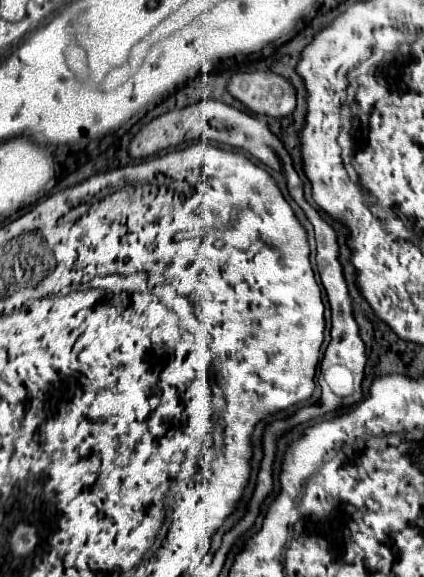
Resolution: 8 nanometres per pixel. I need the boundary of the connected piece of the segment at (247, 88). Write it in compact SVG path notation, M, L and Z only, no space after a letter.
M236 73L228 81L228 93L250 111L270 117L286 117L296 107L294 87L276 73Z

